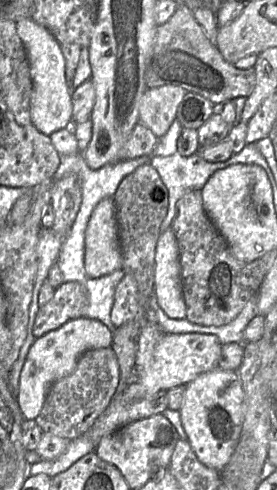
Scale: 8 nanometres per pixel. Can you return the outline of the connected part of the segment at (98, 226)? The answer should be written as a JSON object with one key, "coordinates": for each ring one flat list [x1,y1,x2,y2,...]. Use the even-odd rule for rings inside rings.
{"coordinates":[[113,197,102,199,90,216,85,235,84,264,86,274,91,278,122,268]]}

